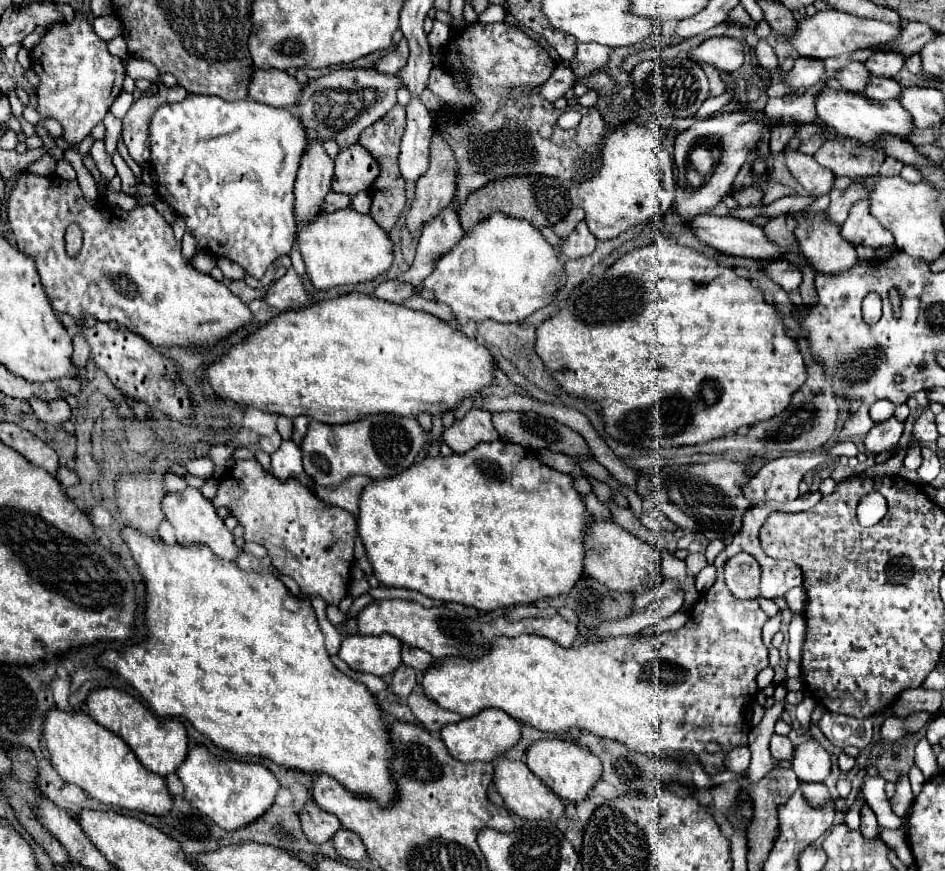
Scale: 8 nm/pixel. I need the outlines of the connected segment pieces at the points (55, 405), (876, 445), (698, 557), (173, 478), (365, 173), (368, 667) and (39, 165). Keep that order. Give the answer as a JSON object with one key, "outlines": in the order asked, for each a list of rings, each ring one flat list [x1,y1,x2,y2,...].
{"outlines":[[[29,398,29,406,37,414,39,420,49,422,53,426,61,426,71,416,71,408,63,398,55,400,41,400,41,398]],[[891,418,869,430,869,434,865,436,865,446,869,452,875,454,883,450,893,450,901,438,901,432,903,432,903,424,897,418]],[[689,554,687,556,687,572,691,576,697,576,701,568,707,566,707,560,705,560,705,554]],[[167,472,163,476,163,484,165,484,165,490,185,490,187,488,187,484,183,482,183,478,177,476,177,474,173,474,173,472]],[[351,144,347,148,341,148,335,158,335,176,331,190,353,196,361,190,367,190,377,174,377,162,373,162,371,154,367,154,361,144]],[[353,634,343,638,337,656,345,660,353,670,367,672,375,676,385,676,395,672,401,664,401,640,381,634,381,636,361,636]],[[43,156,43,158,35,160,35,162,31,162,31,164,27,166,27,170,33,172,33,174,45,174,45,176,49,176,49,174,53,174,53,170,55,170,55,158]]]}

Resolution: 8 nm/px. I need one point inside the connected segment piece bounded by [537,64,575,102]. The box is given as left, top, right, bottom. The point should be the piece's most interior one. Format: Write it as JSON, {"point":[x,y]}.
{"point":[561,80]}

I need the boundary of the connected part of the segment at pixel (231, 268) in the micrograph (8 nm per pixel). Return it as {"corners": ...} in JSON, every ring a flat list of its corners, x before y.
{"corners":[[217,258,217,266,221,268,221,272,225,274,225,278,233,278,233,280,243,280,245,276,245,270,239,268,237,264,233,264,231,260,227,258]]}

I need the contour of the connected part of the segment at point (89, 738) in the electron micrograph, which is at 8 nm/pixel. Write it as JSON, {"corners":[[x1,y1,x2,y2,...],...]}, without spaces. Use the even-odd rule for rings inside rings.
{"corners":[[51,708,43,722,43,740,49,760,61,780,79,786,97,802,155,816,169,812,171,796,167,792,165,780,159,774,143,768,133,750,119,736,109,734,109,730,93,722,93,718,83,710,65,712,61,708]]}

